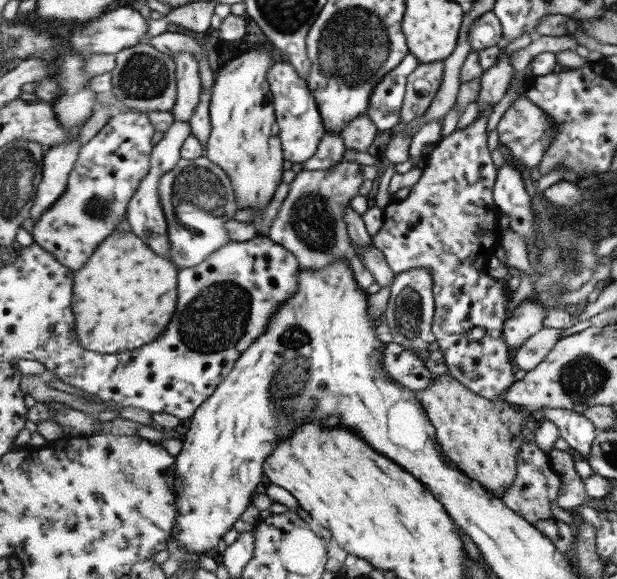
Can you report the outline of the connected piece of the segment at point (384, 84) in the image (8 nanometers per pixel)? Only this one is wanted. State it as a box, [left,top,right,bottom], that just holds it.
[367,52,422,131]

